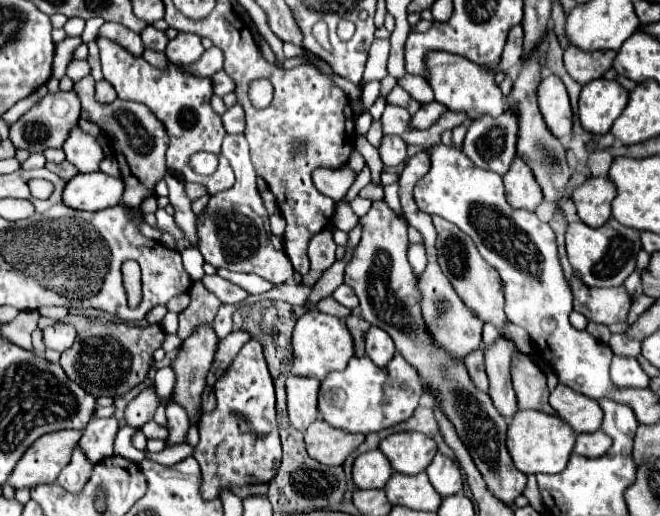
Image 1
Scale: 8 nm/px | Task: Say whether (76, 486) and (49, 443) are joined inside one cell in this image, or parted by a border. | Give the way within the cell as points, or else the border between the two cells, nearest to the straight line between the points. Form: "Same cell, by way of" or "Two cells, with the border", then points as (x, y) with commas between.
Two cells, with the border (56, 483), (60, 472), (69, 464), (74, 448), (79, 445)

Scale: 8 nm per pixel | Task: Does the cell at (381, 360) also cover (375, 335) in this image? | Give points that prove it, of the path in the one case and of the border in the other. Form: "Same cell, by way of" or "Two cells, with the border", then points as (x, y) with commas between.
Same cell, by way of (380, 347)

